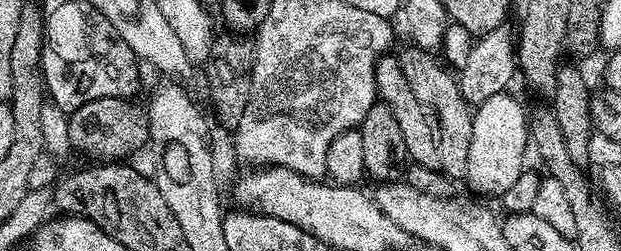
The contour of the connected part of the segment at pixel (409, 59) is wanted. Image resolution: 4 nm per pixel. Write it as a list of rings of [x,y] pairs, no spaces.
[[[408,46],[408,51],[398,52],[397,58],[405,73],[405,81],[409,81],[409,89],[413,89],[413,97],[428,108],[437,124],[437,142],[439,145],[439,167],[448,180],[462,180],[466,173],[466,157],[470,141],[472,112],[459,92],[459,84],[454,78],[447,76],[435,64],[434,54],[420,51],[418,47]]]

